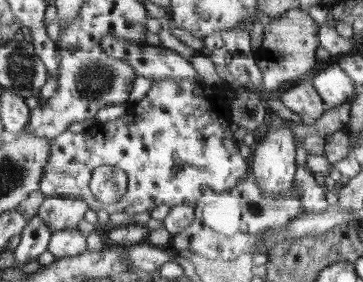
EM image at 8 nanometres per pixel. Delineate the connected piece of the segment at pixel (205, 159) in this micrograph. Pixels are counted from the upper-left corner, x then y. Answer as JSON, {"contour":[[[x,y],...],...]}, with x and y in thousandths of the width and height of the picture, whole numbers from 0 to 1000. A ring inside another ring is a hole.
{"contour":[[[559,280],[543,294],[523,287],[449,284],[419,287],[416,316],[372,369],[358,372],[350,401],[281,440],[256,440],[218,472],[182,457],[171,479],[143,496],[143,539],[121,621],[110,638],[110,674],[132,699],[231,702],[259,748],[275,741],[306,755],[380,762],[424,748],[441,727],[479,730],[545,727],[545,709],[567,681],[617,681],[656,656],[683,606],[678,564],[661,550],[656,507],[639,465],[636,362],[617,305],[570,301]],[[281,589],[325,589],[355,624],[350,681],[320,723],[287,723],[251,674],[251,635],[262,599]]]}

